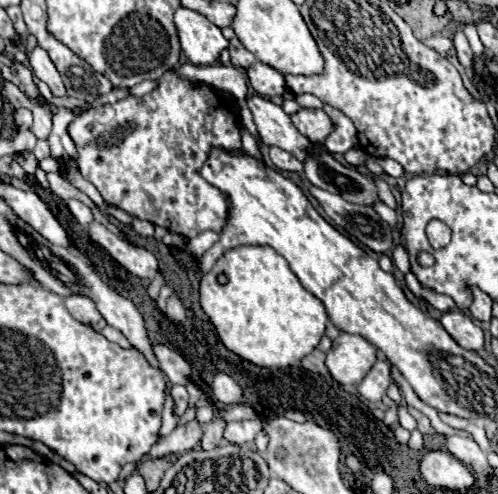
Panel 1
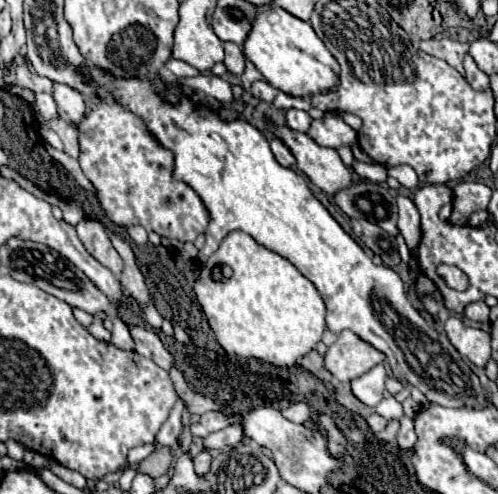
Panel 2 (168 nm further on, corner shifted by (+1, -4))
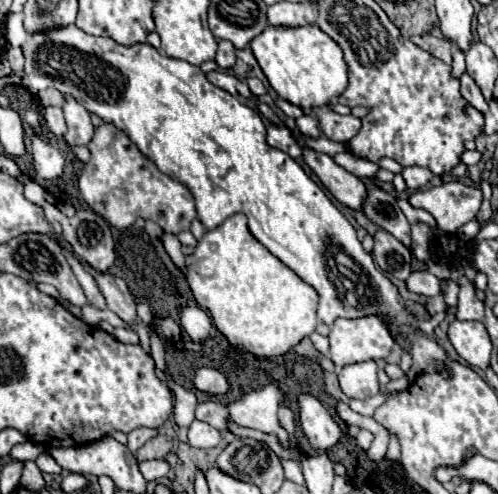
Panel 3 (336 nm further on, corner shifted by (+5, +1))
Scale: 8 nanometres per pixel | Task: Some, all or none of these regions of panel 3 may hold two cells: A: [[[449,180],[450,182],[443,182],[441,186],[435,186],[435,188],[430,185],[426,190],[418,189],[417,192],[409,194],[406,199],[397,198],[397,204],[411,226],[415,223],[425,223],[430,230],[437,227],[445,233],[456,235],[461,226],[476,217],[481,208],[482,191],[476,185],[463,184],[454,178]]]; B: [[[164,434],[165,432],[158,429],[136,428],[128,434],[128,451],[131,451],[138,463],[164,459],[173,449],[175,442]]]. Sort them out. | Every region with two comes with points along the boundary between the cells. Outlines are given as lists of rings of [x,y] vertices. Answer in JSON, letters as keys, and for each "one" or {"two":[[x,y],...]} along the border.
{"A":{"two":[[407,198],[406,200],[413,207],[421,207],[428,211],[437,226]]},"B":{"two":[[161,432],[154,438],[149,439],[136,452],[136,456]]}}

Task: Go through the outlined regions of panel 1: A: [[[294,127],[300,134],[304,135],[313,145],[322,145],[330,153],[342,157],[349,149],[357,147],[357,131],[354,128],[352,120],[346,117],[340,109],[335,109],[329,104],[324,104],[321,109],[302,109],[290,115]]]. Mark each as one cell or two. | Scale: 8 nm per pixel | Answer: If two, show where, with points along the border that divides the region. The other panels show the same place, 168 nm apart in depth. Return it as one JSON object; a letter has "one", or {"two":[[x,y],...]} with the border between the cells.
{"A":{"two":[[321,109],[330,118],[333,126],[322,144]]}}

